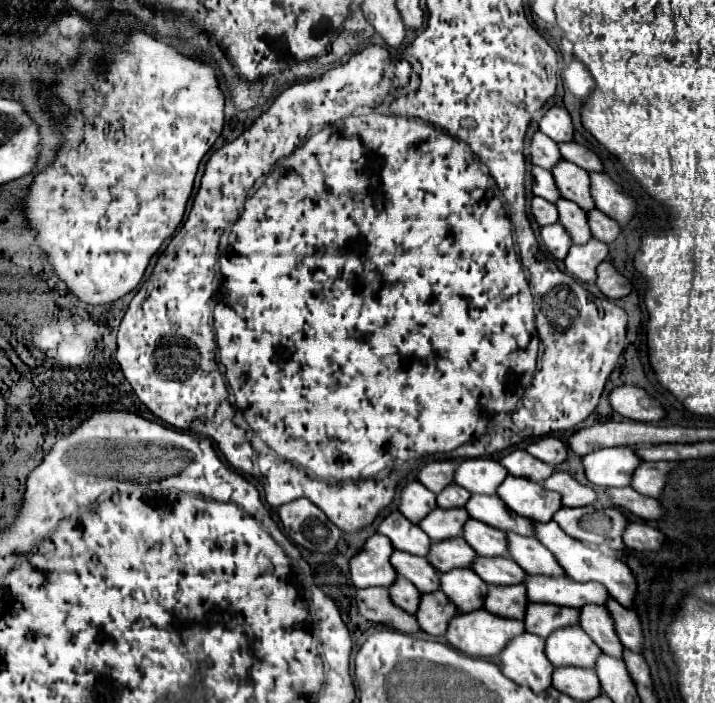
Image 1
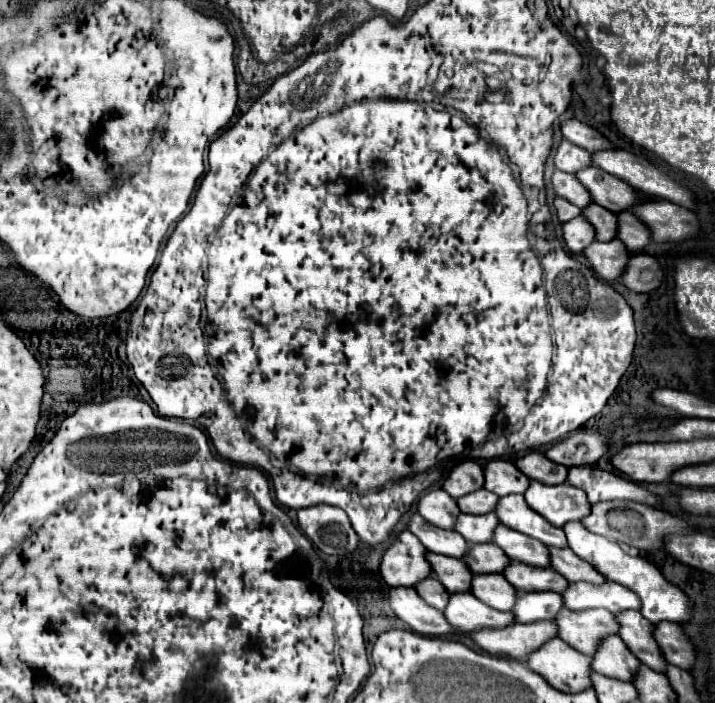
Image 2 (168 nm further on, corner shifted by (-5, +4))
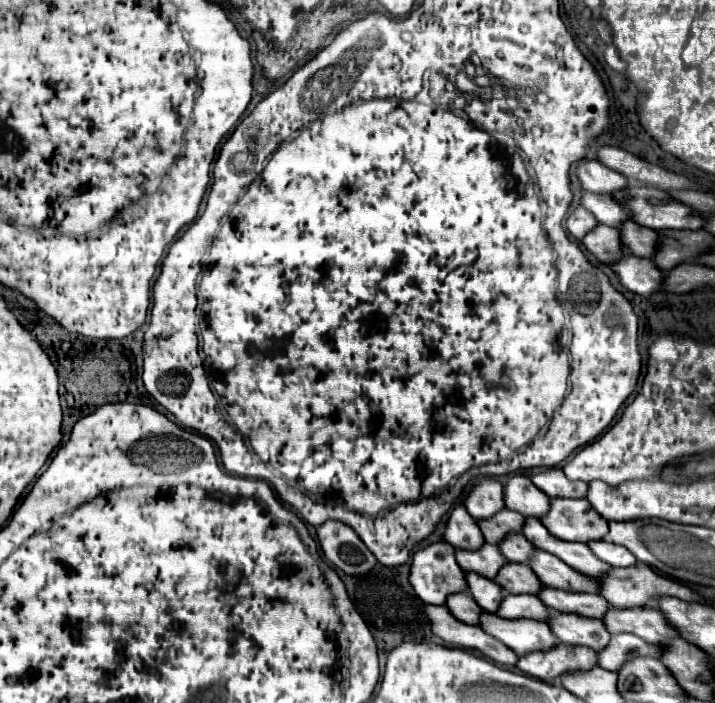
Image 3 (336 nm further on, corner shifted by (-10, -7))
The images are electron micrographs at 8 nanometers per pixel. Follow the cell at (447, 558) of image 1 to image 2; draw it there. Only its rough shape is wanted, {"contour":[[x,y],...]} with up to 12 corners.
{"contour":[[475,544],[465,562],[475,574],[501,574],[511,558],[497,544]]}

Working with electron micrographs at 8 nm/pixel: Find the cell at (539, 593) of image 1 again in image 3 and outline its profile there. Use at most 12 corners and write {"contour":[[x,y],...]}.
{"contour":[[656,607],[606,609],[610,633],[666,643],[678,633]]}

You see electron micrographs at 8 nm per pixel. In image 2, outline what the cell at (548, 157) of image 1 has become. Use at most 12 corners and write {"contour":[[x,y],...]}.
{"contour":[[569,140],[555,154],[557,170],[575,174],[593,166],[593,154]]}

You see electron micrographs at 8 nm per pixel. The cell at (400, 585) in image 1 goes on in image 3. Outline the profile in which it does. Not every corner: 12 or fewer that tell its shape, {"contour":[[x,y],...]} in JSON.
{"contour":[[452,593],[446,607],[466,625],[478,625],[482,609],[468,593]]}

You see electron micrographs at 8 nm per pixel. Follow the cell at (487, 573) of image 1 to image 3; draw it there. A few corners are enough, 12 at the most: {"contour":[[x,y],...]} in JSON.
{"contour":[[544,587],[548,609],[598,619],[608,603],[598,595]]}

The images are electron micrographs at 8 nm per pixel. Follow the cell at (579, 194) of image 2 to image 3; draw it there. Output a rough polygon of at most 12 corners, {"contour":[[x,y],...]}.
{"contour":[[582,191],[580,203],[598,223],[618,227],[628,211],[610,195]]}

